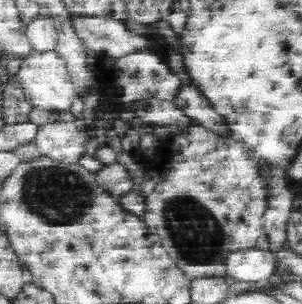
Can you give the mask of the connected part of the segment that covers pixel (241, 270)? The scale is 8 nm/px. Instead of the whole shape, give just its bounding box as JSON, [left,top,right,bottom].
[224,247,277,282]

